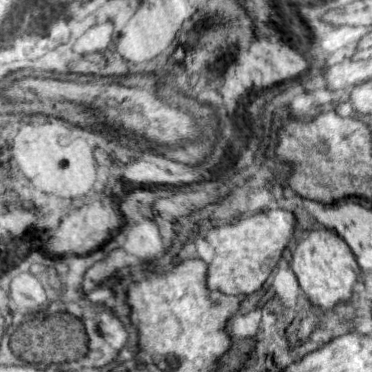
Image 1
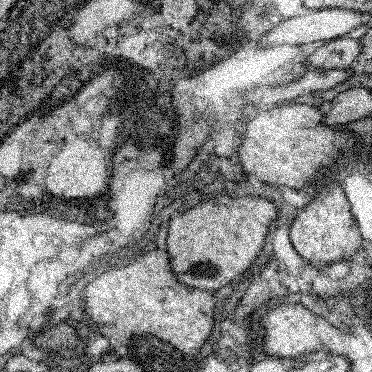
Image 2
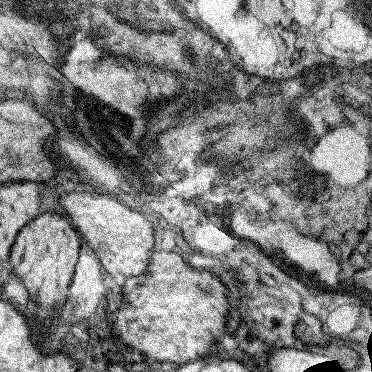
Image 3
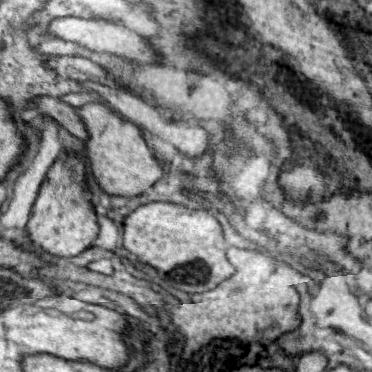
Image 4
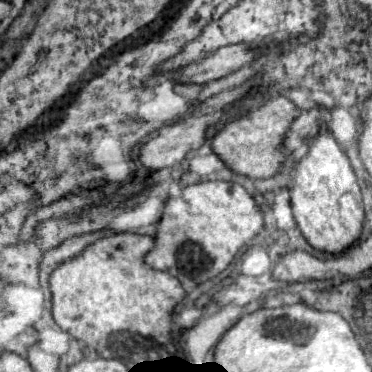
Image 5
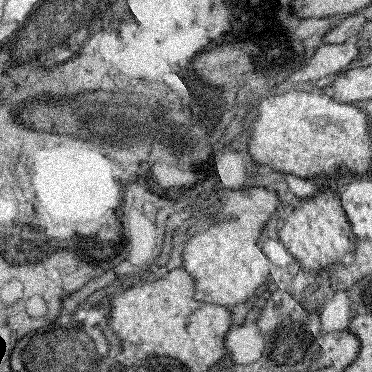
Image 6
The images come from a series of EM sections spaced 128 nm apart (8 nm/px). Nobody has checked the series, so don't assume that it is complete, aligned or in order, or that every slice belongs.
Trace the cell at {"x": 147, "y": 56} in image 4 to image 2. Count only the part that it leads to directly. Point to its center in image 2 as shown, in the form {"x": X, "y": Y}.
{"x": 328, "y": 24}

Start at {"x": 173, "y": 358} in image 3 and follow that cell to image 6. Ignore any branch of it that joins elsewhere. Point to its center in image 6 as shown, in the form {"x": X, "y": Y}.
{"x": 174, "y": 341}

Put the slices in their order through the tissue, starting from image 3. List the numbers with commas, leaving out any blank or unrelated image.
3, 1, 6, 2, 4, 5

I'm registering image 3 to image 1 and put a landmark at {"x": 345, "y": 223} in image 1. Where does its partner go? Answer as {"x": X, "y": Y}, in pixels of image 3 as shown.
{"x": 16, "y": 199}

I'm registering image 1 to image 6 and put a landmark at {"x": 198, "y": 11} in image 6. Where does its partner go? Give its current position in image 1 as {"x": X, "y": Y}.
{"x": 202, "y": 15}

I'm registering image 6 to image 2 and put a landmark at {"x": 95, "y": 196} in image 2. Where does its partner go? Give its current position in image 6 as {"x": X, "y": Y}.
{"x": 102, "y": 211}

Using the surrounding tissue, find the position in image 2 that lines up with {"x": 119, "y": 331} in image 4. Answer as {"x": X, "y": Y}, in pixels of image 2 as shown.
{"x": 243, "y": 335}

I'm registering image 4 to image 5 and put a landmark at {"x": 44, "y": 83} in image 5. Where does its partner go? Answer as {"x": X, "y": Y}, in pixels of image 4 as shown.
{"x": 339, "y": 88}

